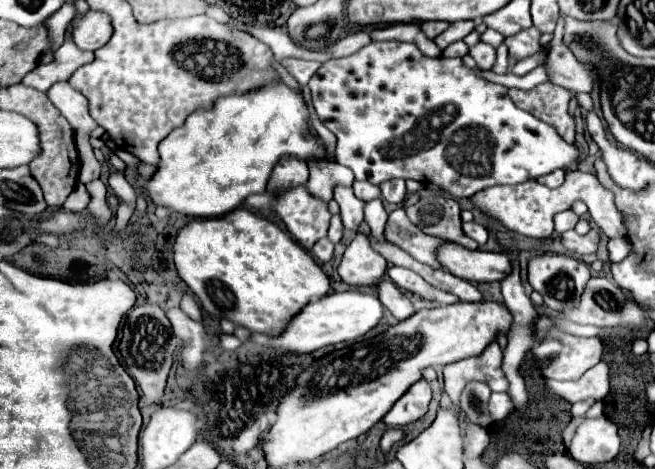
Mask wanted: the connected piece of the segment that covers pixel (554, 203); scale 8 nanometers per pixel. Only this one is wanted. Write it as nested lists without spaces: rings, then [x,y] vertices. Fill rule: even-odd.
[[[566,170],[566,180],[556,190],[544,188],[536,180],[528,180],[528,182],[516,184],[516,186],[486,188],[486,190],[474,194],[468,200],[482,214],[486,214],[488,218],[500,222],[510,232],[530,236],[530,238],[548,238],[548,236],[552,236],[552,232],[554,232],[554,222],[552,222],[554,214],[558,214],[562,210],[568,210],[576,200],[582,200],[588,206],[594,224],[600,226],[600,230],[608,238],[626,238],[626,218],[622,216],[622,212],[618,212],[618,208],[614,208],[614,192],[604,188],[598,182],[596,176],[580,172],[580,170]]]

